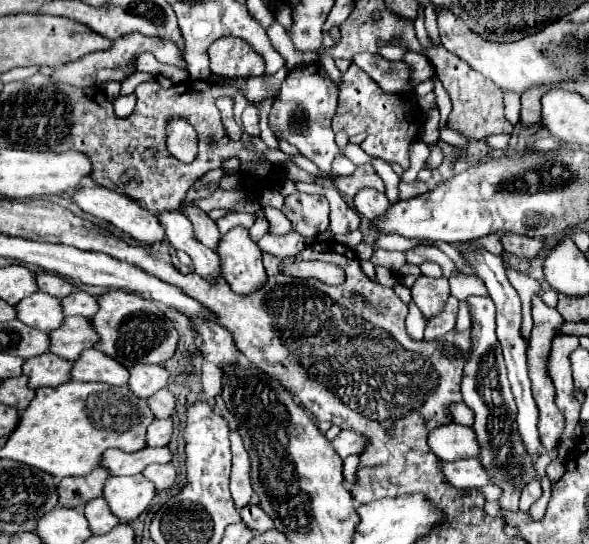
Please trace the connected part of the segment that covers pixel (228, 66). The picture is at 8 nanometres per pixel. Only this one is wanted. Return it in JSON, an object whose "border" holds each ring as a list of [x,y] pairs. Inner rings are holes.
{"border":[[[233,36],[216,39],[208,49],[210,69],[218,77],[256,77],[264,75],[264,59],[252,47]]]}

